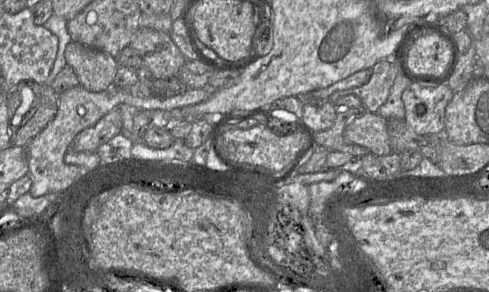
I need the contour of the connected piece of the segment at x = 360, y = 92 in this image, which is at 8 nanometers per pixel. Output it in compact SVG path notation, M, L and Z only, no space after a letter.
M383 59L371 68L371 77L367 83L360 87L336 91L329 97L329 101L335 104L343 96L356 95L367 111L376 113L388 99L397 74L398 67L393 59Z

